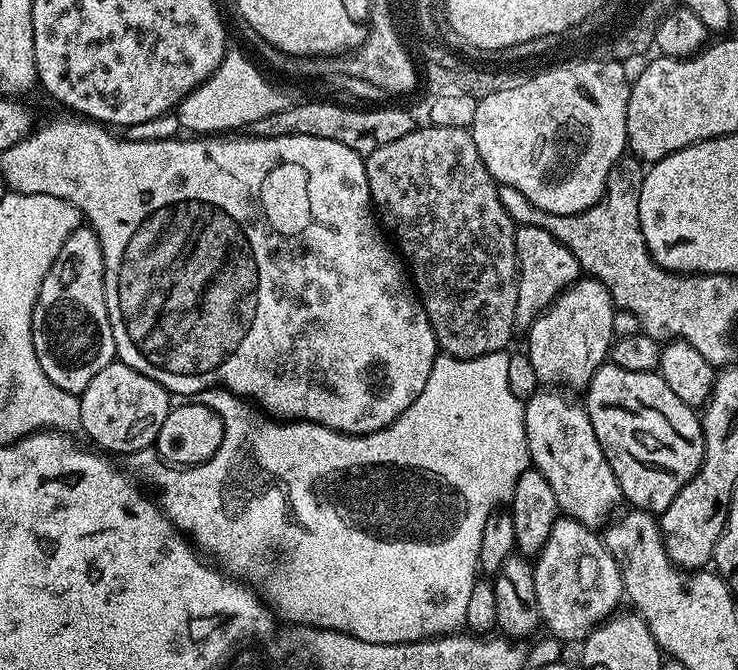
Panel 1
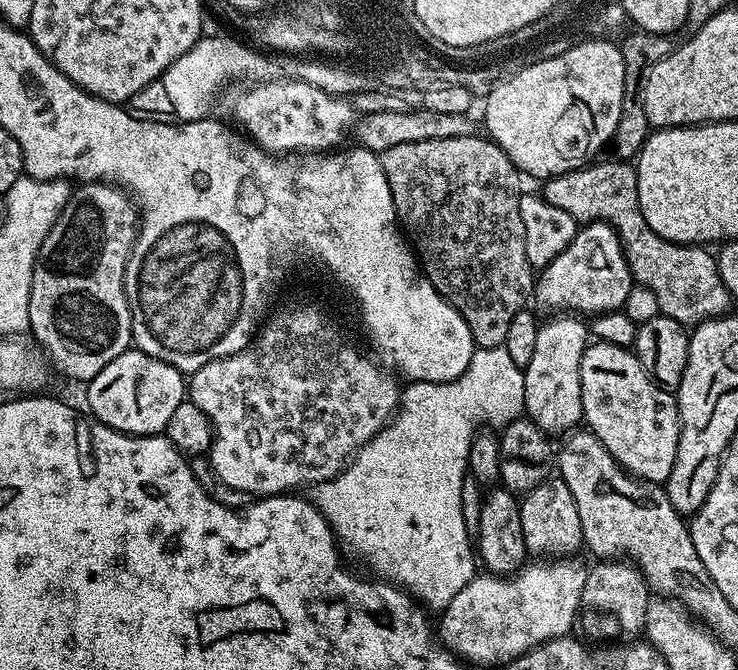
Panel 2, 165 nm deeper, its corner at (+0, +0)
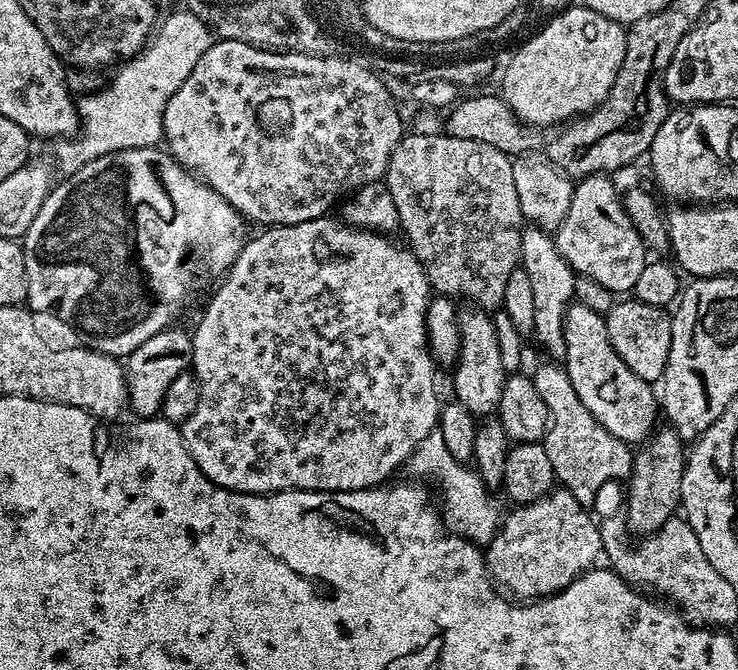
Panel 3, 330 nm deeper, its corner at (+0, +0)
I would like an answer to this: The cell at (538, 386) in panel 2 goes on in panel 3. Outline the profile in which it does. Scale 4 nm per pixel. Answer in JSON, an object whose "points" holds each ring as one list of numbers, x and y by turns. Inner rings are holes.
{"points":[[525,227,520,234,520,267,530,277,534,297,534,326,536,340,549,352,551,359,563,361,566,342,564,341,564,319,576,294,577,273,562,258,555,239,540,228]]}

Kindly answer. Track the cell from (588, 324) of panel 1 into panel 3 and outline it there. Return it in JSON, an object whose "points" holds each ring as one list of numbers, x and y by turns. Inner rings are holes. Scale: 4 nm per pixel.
{"points":[[604,174,586,176,573,187,570,211,566,213,562,226,556,229,554,239,562,258,566,258,573,272,586,278,594,278,594,282,602,282,602,286,606,286,606,290,613,294,628,294,632,292,634,282,638,282,638,274,642,274,646,249,638,230,634,230,634,222,630,222,626,214,623,199,618,192,616,196,616,188,608,180,611,179]]}

